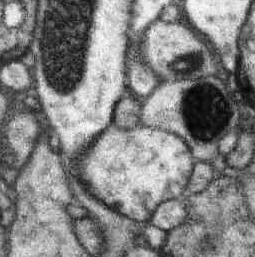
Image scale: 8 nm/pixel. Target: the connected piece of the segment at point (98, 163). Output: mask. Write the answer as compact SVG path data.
M111 122L76 160L72 170L91 195L138 225L149 222L160 202L181 196L194 162L188 144L172 132L141 125L119 129Z

